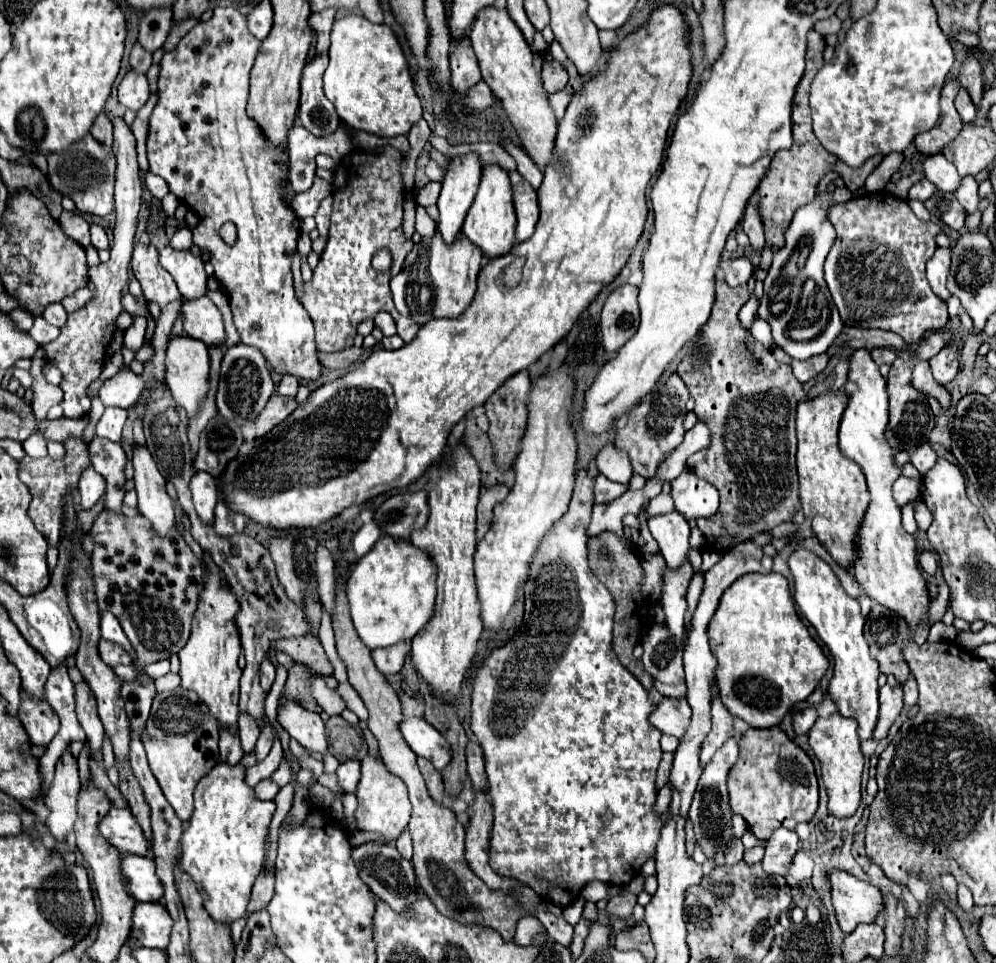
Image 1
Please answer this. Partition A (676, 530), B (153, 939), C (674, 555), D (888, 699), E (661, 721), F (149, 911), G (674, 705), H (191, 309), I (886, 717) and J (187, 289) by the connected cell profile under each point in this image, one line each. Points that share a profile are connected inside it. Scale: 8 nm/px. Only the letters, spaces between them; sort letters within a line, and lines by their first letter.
A C
B F
D I
E G
H
J

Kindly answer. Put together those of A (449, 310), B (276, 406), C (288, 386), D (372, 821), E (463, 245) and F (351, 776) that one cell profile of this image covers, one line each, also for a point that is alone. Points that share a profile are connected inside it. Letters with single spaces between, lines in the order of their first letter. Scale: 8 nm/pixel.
A E
B
C
D
F

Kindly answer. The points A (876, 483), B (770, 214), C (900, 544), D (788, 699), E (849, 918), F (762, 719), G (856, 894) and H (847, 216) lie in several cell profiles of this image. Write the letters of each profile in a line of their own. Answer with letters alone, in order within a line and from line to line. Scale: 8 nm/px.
A C
B
D F
E G
H

